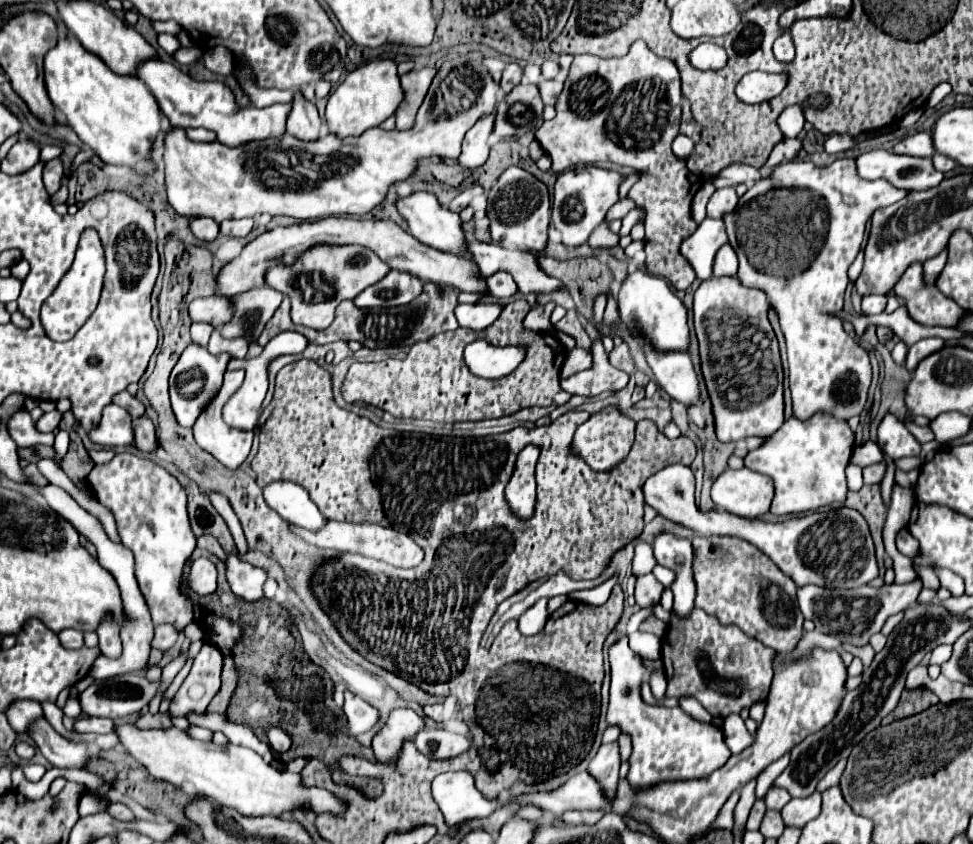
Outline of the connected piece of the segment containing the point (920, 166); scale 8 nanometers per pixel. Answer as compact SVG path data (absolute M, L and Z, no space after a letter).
M884 149L862 153L856 159L856 171L862 179L872 181L886 177L892 185L910 191L932 189L944 179L944 175L932 167L932 159L896 155Z

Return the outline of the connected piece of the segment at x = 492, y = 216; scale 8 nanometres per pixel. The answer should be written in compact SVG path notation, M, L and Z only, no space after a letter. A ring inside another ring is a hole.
M508 167L488 193L488 219L488 229L494 243L516 245L530 251L544 251L550 225L550 201L546 185L520 167Z

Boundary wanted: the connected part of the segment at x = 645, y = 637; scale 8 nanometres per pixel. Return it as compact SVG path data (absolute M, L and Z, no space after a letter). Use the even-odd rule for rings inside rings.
M635 632L629 635L629 645L646 659L657 660L662 656L662 639L654 634Z

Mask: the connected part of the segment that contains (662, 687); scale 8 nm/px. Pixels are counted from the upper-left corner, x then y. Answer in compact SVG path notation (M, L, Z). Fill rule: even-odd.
M652 673L650 677L650 685L652 685L652 695L660 701L666 697L666 679L664 679L664 673Z

